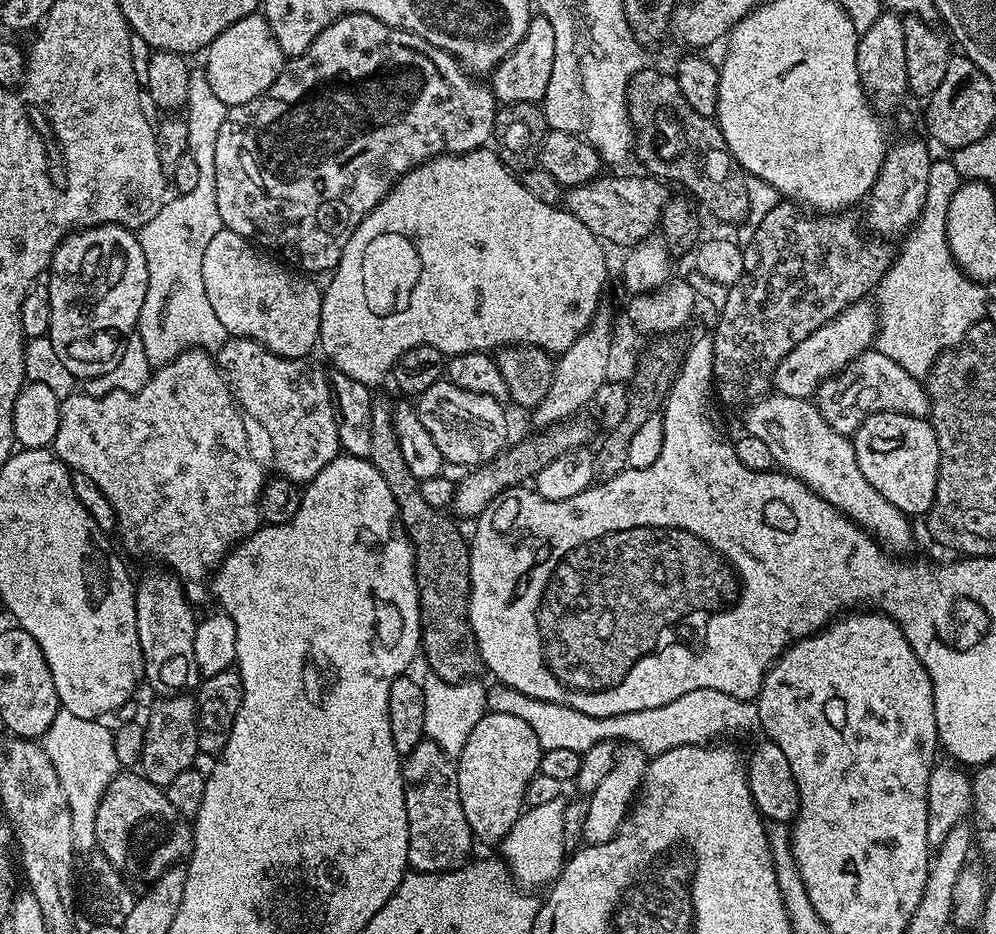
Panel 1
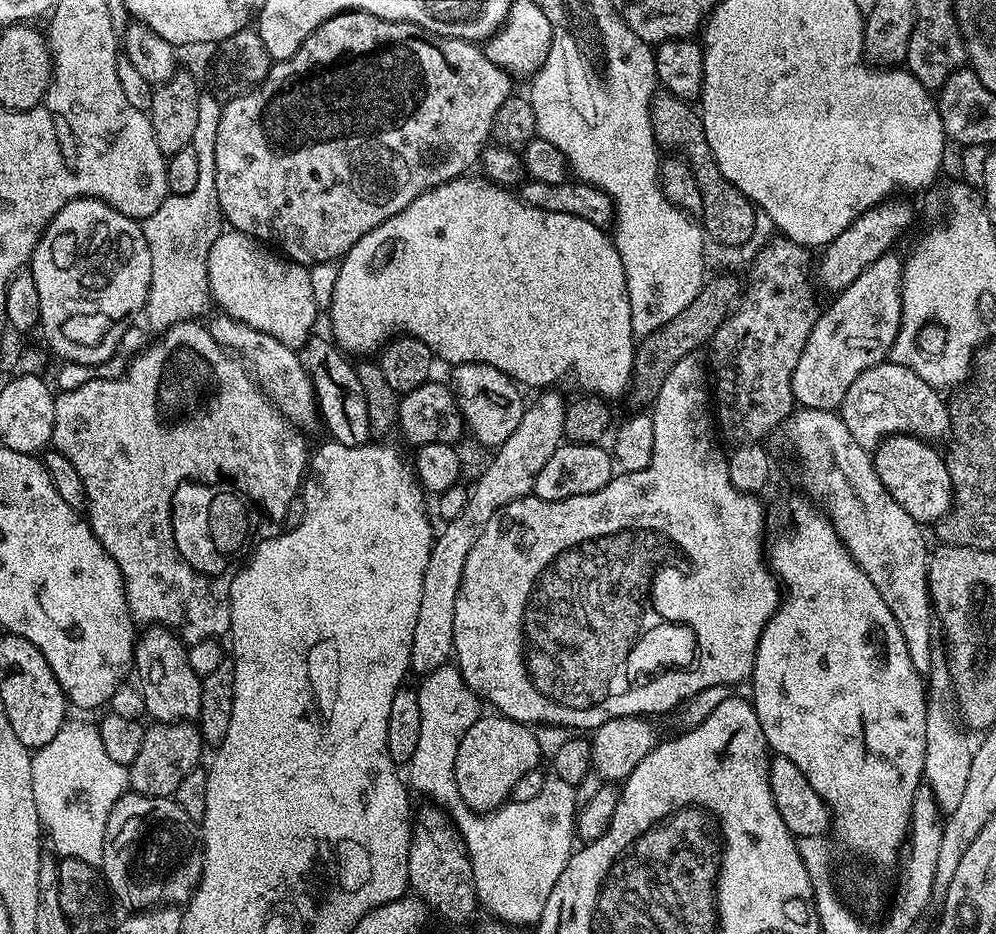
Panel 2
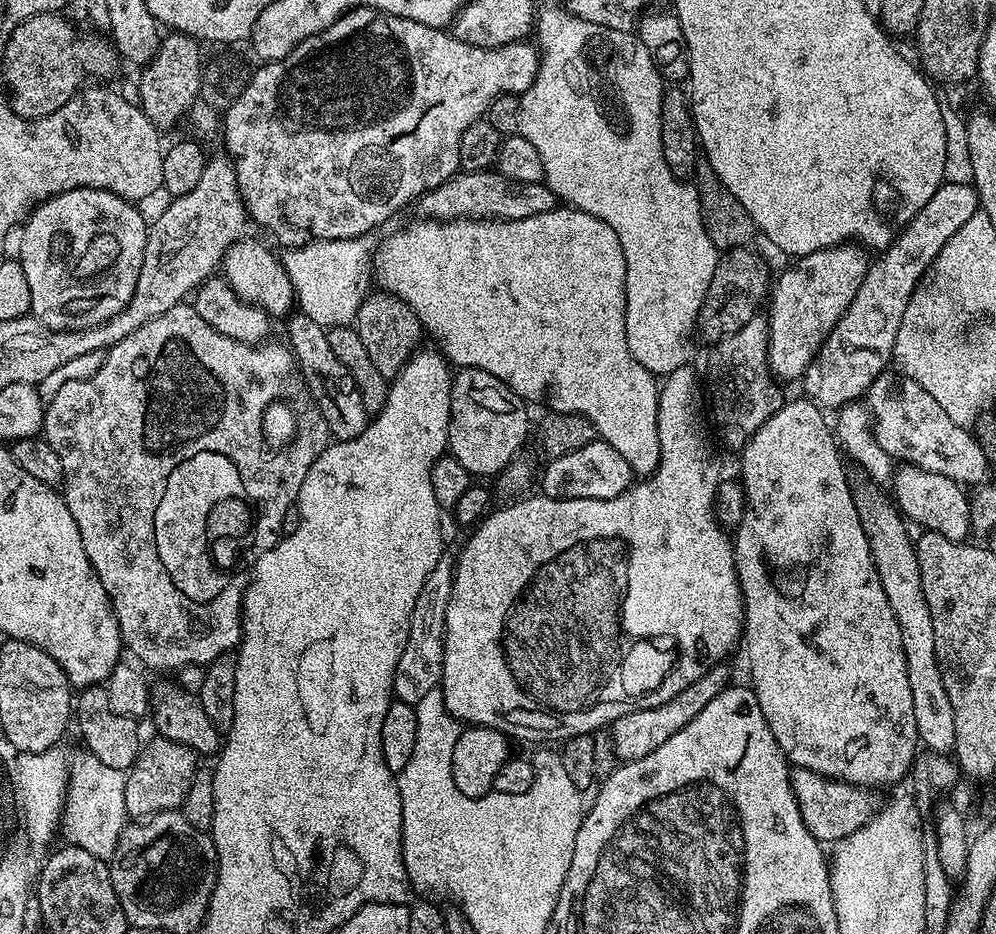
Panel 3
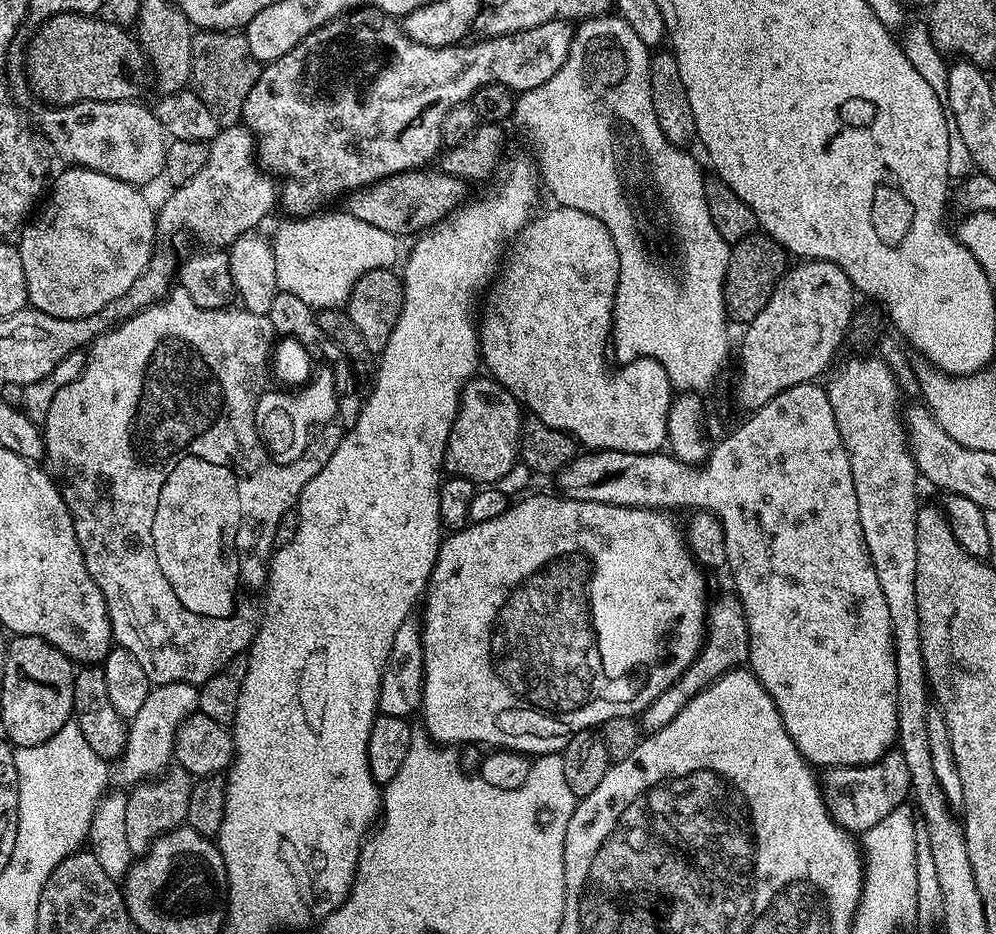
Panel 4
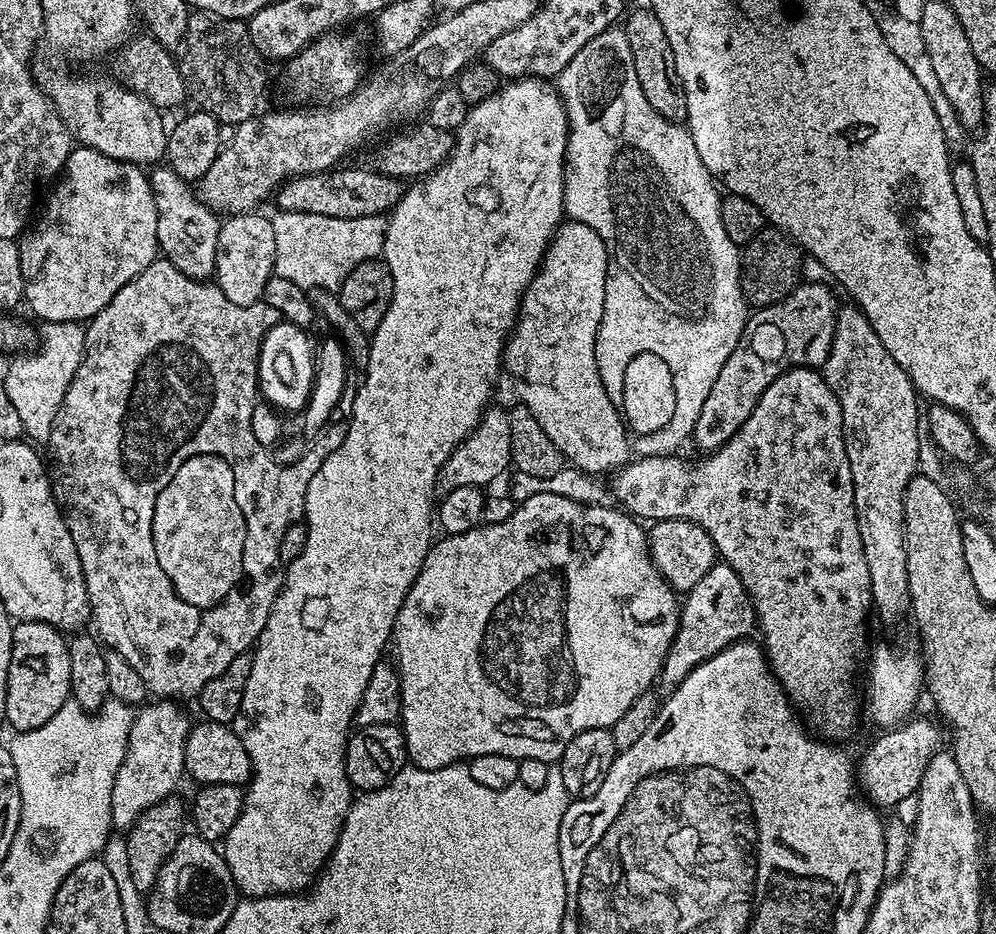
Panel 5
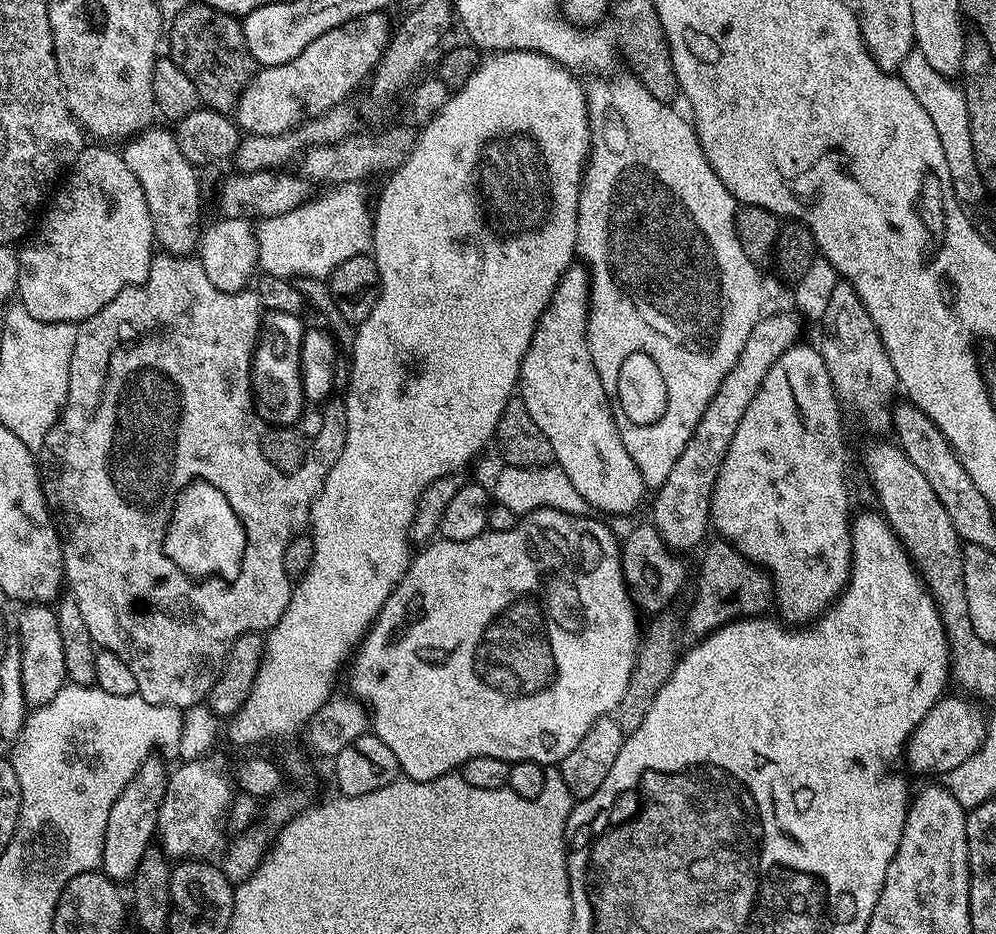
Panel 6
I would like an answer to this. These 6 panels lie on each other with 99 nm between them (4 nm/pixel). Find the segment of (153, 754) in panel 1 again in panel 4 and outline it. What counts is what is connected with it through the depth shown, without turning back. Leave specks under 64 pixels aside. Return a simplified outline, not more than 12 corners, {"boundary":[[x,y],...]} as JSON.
{"boundary":[[179,766],[127,793],[133,854],[187,821],[194,777]]}

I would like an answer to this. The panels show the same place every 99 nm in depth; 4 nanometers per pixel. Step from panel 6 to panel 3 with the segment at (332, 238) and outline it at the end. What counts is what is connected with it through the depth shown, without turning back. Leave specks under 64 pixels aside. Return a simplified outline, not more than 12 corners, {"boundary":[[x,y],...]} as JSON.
{"boundary":[[371,235],[283,253],[299,311],[346,327],[368,295]]}

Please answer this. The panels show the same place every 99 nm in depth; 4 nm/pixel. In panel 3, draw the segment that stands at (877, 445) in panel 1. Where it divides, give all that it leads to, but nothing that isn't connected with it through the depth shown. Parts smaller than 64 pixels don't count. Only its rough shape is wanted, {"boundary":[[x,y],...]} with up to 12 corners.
{"boundary":[[895,469],[894,503],[913,525],[964,542],[970,496],[942,474]]}

